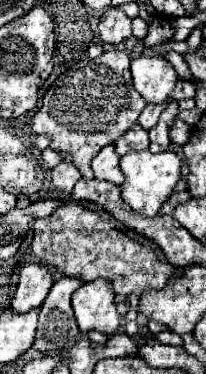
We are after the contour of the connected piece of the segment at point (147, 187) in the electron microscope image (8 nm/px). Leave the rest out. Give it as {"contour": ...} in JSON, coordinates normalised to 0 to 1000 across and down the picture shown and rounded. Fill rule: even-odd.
{"contour":[[[650,404],[583,425],[583,452],[612,468],[592,495],[592,532],[660,564],[709,580],[767,575],[786,543],[835,521],[854,489],[883,473],[883,425],[845,404],[728,409],[728,404]]]}

